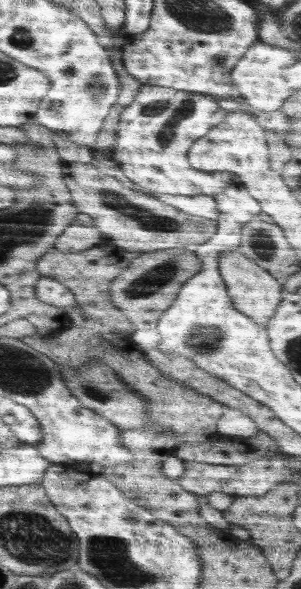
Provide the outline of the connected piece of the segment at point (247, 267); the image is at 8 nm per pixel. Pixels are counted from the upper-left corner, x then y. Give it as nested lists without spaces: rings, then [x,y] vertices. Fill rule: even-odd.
[[[239,250],[223,252],[218,258],[218,271],[225,281],[235,310],[246,314],[257,324],[267,327],[282,300],[281,293],[283,290],[281,290],[281,284],[275,280],[275,277],[261,268],[255,261],[245,258]]]

